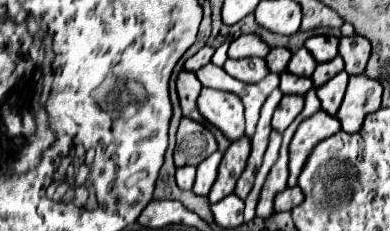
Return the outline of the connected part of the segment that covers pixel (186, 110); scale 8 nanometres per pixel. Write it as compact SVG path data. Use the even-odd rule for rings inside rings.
M181 70L179 78L177 78L177 94L181 98L181 108L183 108L183 116L185 118L191 118L191 120L197 120L201 124L209 124L197 110L197 98L199 98L199 92L201 92L201 82L197 80L195 72L187 72L187 70Z

